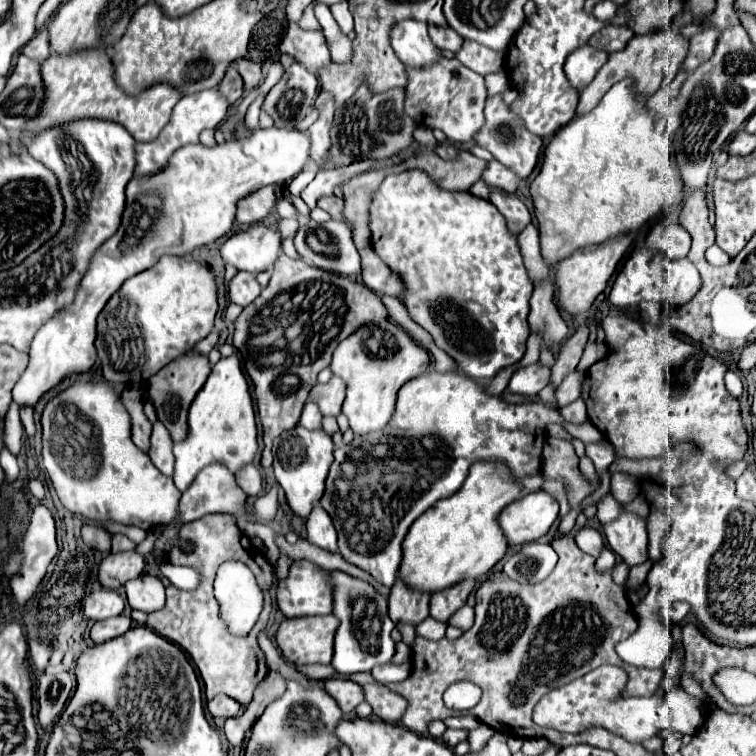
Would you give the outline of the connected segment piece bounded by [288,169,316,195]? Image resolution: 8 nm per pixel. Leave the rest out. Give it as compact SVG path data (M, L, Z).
M304 169L304 171L288 185L288 191L290 191L292 195L300 195L302 189L314 179L314 175L316 175L316 169Z

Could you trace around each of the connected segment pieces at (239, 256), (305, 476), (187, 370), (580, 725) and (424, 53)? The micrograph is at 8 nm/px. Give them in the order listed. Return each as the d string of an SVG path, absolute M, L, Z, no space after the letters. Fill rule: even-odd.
M264 223L252 225L246 231L232 235L220 247L224 263L230 263L242 271L250 271L254 275L270 269L280 253L282 253L282 235L278 233L278 229L268 227Z
M298 425L278 437L278 445L274 447L274 475L284 489L286 501L294 515L308 517L314 503L322 497L328 469L332 465L332 451L332 439L324 431L308 431Z
M186 353L182 359L176 359L174 363L166 365L166 369L158 371L158 375L154 375L154 379L150 379L148 383L148 397L152 399L158 419L166 425L166 429L170 431L174 441L182 441L186 439L188 433L188 409L190 403L194 401L196 393L202 389L204 381L208 379L210 373L210 363L204 355L198 353Z
M600 665L572 683L544 695L534 707L534 723L564 733L584 733L590 727L604 727L630 743L642 743L670 725L670 711L664 697L622 697L626 681L628 673L622 667Z
M402 19L392 25L390 45L404 65L424 67L440 59L438 49L428 37L426 23L416 19Z

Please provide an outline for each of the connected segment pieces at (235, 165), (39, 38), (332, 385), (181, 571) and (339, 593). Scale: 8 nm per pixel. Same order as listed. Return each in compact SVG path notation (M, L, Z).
M270 127L270 129L252 131L250 135L240 137L240 139L230 139L228 143L216 143L214 147L204 147L202 143L180 147L170 157L164 169L156 171L154 175L134 177L126 187L128 203L126 203L126 211L122 217L122 225L116 231L116 235L110 237L100 247L100 251L96 251L90 263L90 271L86 273L86 277L82 279L78 287L78 295L74 303L62 309L54 319L50 319L50 323L44 323L40 331L36 333L32 347L30 347L28 369L24 371L24 375L20 377L20 381L16 383L12 391L12 397L18 403L18 407L34 409L40 397L46 395L50 389L54 389L62 379L66 379L68 375L82 375L94 367L96 363L96 347L94 347L96 317L104 309L106 301L120 289L120 285L128 277L150 269L162 255L184 257L184 255L190 255L194 249L200 249L224 237L232 229L234 215L236 215L236 203L242 197L270 183L286 183L294 179L302 171L302 167L308 163L308 157L310 157L310 141L306 139L304 133L294 131L294 129Z
M46 29L38 31L36 37L30 39L30 43L26 43L26 47L22 49L22 55L30 57L30 59L34 59L38 63L48 59L50 53L52 53L52 49L50 49L50 43L48 43L48 31Z
M332 377L328 383L324 383L324 385L316 383L312 387L310 401L314 401L320 407L322 415L338 417L342 401L344 401L344 389L346 389L346 385L342 383L342 379Z
M160 563L158 565L162 575L170 579L172 585L180 587L180 589L196 589L196 585L200 583L201 575L196 569L190 569L190 567L176 567L176 565L170 565L170 563Z
M326 571L332 583L332 597L334 597L334 609L332 613L338 617L340 625L334 635L334 657L332 667L340 675L350 673L362 673L370 671L376 665L384 665L392 659L396 647L390 637L390 631L394 629L394 623L390 623L388 617L388 601L386 597L364 579L352 577L344 571Z

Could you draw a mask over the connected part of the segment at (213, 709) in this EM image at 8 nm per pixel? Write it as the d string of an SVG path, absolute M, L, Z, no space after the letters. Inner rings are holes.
M217 695L208 701L208 711L214 719L228 719L228 717L236 717L240 711L241 705L238 705L234 699L226 695Z

